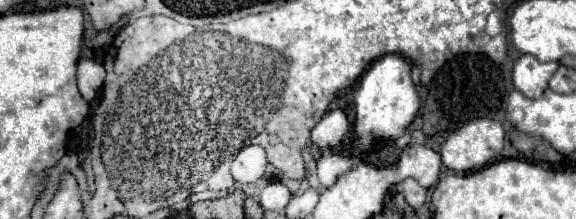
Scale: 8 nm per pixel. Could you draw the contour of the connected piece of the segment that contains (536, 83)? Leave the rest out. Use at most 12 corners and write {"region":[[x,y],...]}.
{"region":[[523,54],[513,68],[513,84],[537,98],[557,68]]}

